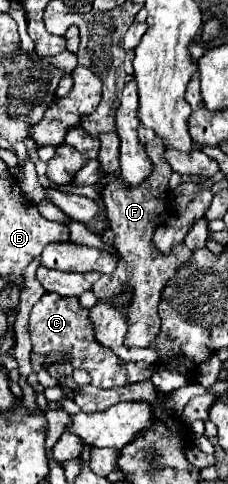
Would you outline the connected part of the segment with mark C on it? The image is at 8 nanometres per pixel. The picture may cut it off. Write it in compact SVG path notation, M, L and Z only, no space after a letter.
M46 293L30 311L28 333L32 339L32 353L42 357L50 353L66 353L70 355L70 363L74 369L86 369L92 375L92 385L100 389L122 387L130 383L148 381L152 377L152 365L148 363L122 363L118 357L94 341L92 323L88 319L88 309L78 305L78 297L60 297L58 293Z

